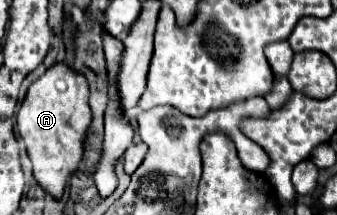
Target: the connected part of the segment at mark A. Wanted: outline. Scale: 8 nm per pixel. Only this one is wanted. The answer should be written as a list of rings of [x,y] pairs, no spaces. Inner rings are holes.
[[[56,64],[50,70],[46,70],[44,76],[40,76],[30,88],[28,94],[21,102],[16,113],[17,127],[20,128],[20,136],[28,156],[32,160],[32,172],[38,184],[52,194],[54,198],[60,198],[64,192],[64,186],[68,178],[74,174],[82,160],[82,142],[86,136],[86,130],[92,122],[92,112],[88,106],[88,82],[84,76],[76,74],[66,64]],[[56,80],[66,80],[68,88],[60,92],[56,88]]]

